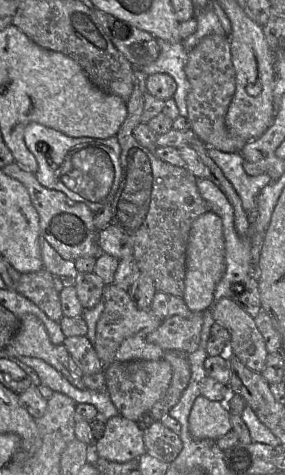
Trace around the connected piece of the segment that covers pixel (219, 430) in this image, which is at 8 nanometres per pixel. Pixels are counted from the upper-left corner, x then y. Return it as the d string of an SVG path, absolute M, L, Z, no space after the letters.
M198 396L189 415L189 432L194 439L216 441L232 430L230 416L225 402Z

